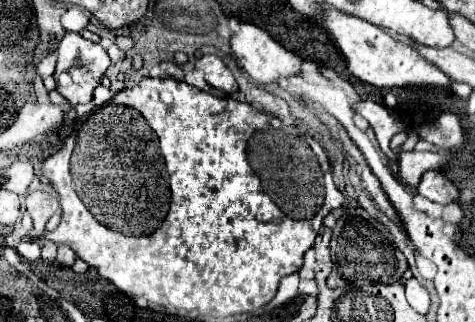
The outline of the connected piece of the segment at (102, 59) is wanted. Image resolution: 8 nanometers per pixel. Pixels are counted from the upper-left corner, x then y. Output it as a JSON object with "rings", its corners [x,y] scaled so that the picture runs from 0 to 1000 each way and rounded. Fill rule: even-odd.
{"rings":[[[139,102],[122,134],[122,196],[118,202],[152,202],[139,220],[118,227],[122,233],[118,283],[135,307],[143,307],[147,326],[164,326],[164,320],[185,320],[194,307],[198,276],[211,264],[211,245],[223,233],[223,214],[232,202],[232,177],[215,152],[215,140],[177,121],[168,102]]]}

